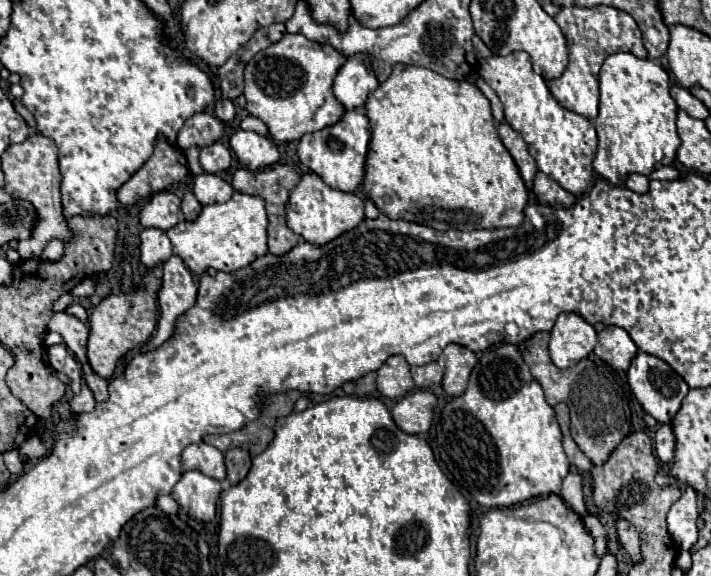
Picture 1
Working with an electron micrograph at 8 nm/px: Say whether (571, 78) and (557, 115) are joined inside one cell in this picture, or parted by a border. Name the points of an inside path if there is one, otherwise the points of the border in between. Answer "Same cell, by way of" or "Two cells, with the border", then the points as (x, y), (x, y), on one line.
Two cells, with the border (548, 83), (553, 98), (563, 108), (567, 108), (567, 110), (575, 112), (575, 114), (581, 114), (581, 116), (586, 118)

